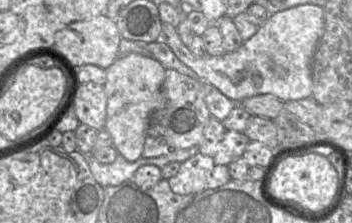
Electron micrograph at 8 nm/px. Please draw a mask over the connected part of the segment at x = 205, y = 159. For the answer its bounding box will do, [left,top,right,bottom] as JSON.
[168,153,230,195]

